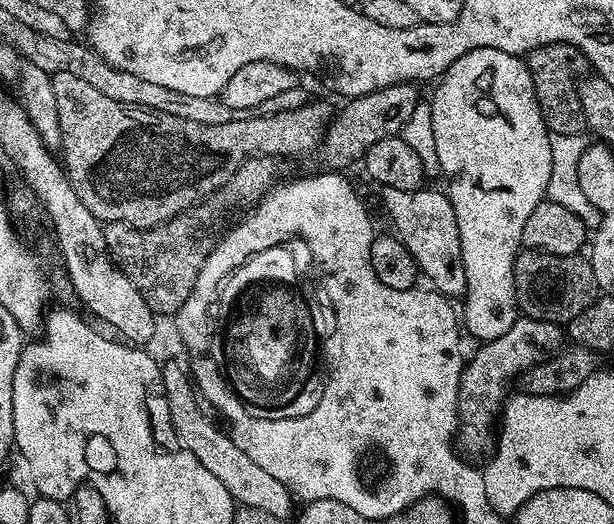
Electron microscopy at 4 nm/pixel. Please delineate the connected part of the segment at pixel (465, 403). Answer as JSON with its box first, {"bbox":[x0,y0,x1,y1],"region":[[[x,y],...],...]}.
{"bbox":[457,316,565,454],"region":[[[526,316],[516,317],[513,328],[505,336],[482,343],[475,355],[466,359],[463,375],[459,377],[459,414],[457,442],[462,453],[483,454],[494,451],[497,445],[497,415],[509,397],[507,385],[518,379],[524,370],[544,361],[564,345],[565,330],[560,323],[546,322]]]}

